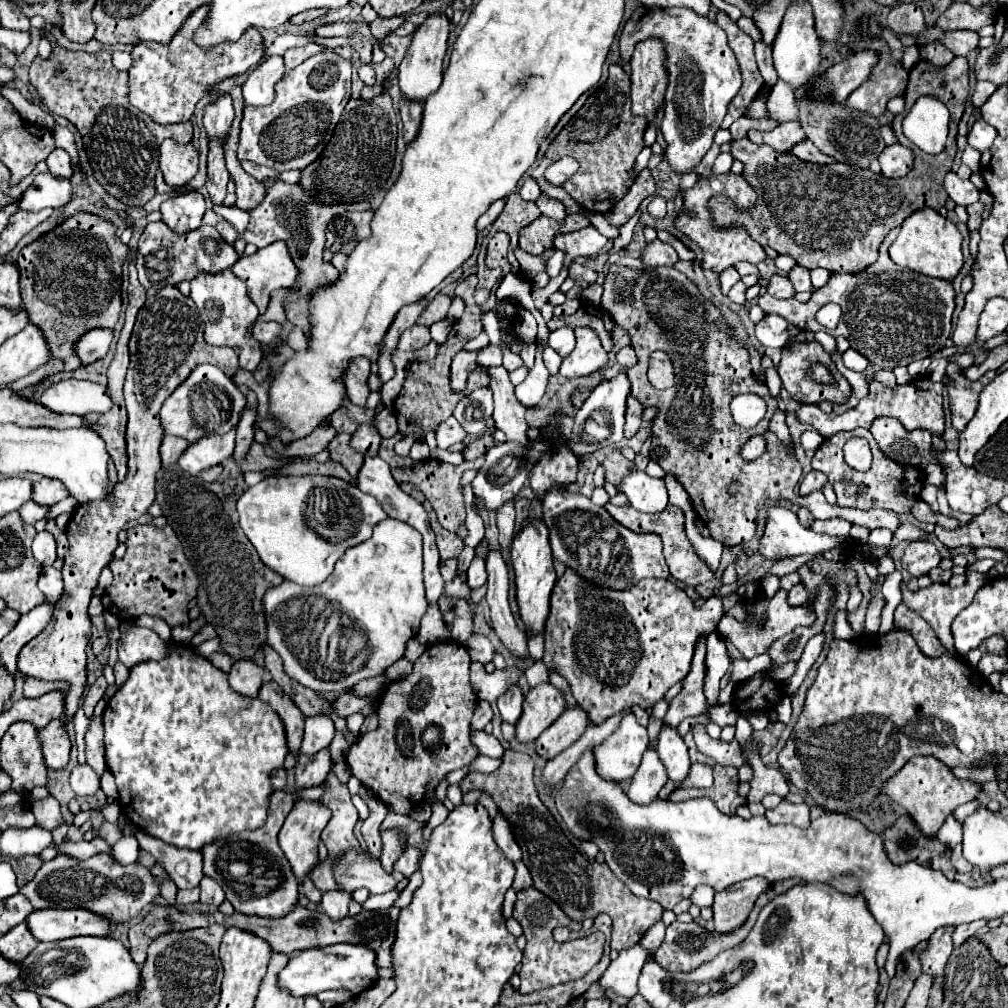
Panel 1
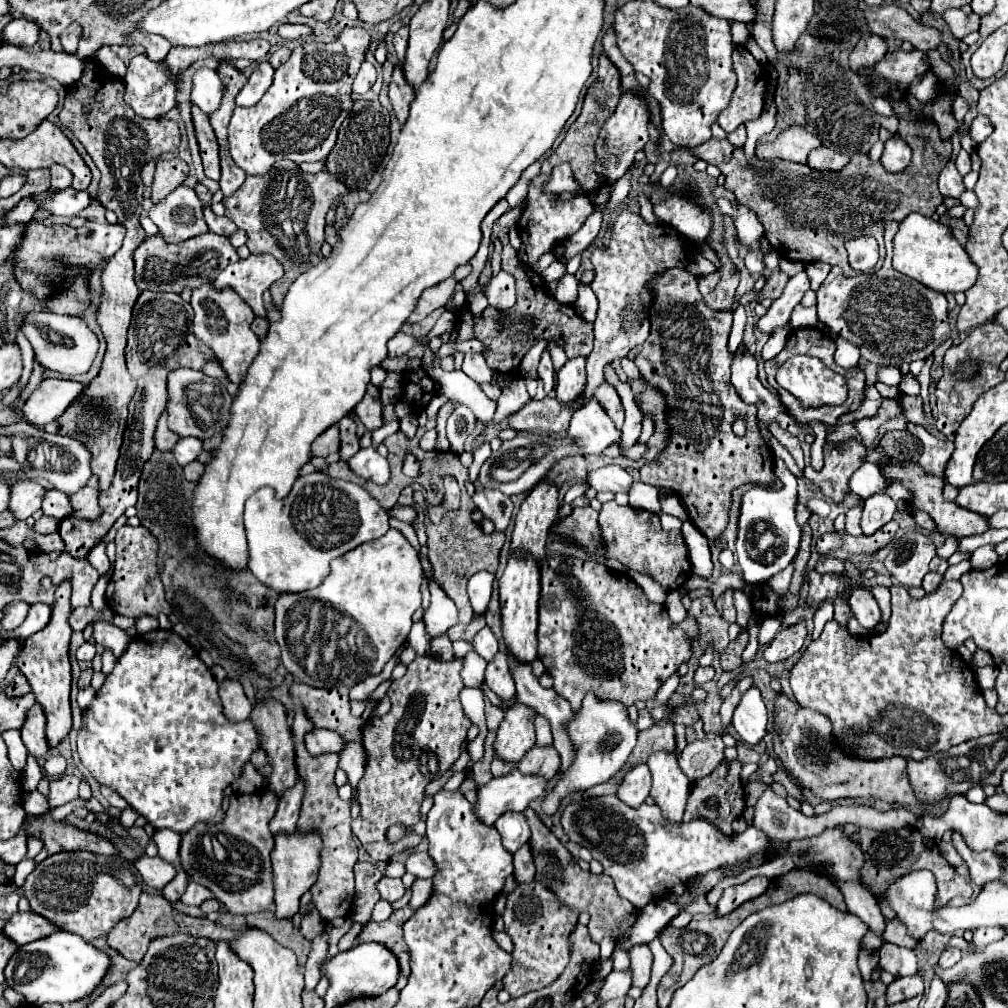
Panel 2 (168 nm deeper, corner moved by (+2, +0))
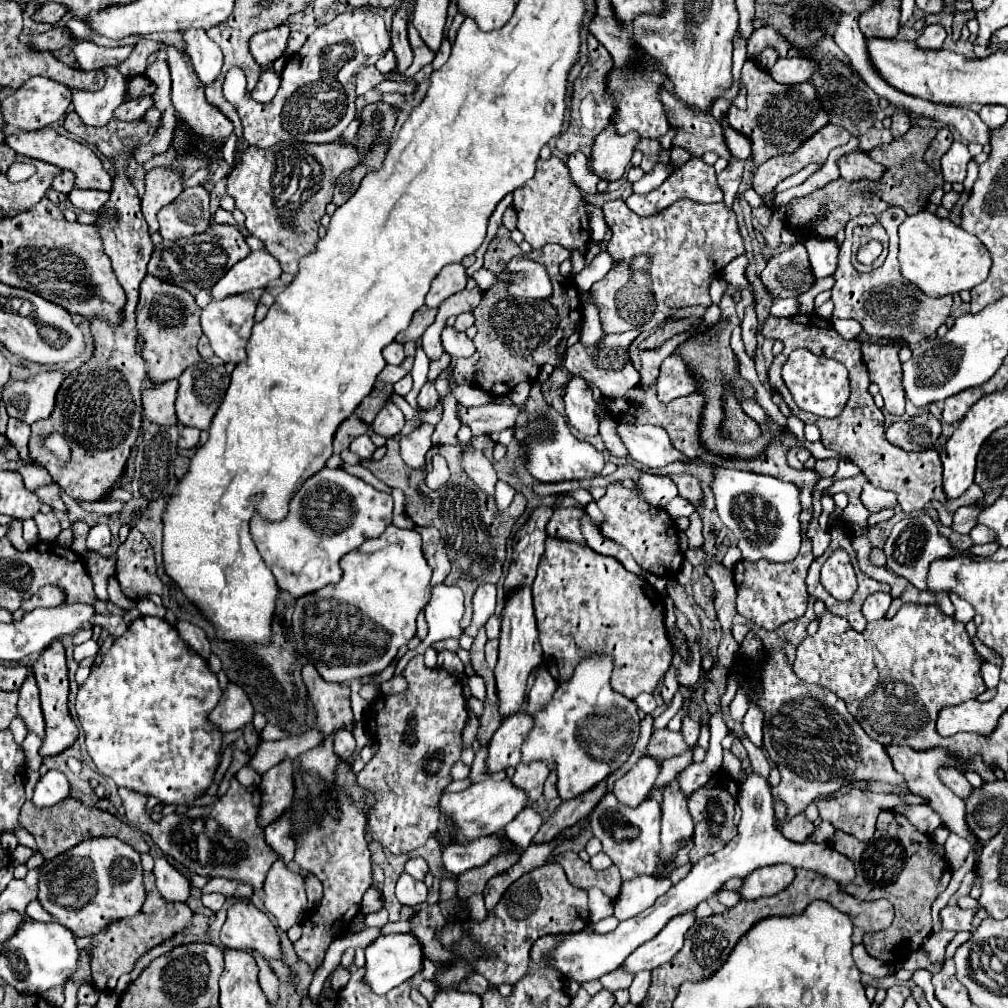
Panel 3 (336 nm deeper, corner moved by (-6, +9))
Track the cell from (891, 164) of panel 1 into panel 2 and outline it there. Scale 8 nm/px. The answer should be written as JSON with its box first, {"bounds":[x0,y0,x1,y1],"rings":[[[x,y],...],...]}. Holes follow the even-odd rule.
{"bounds":[882,134,912,172],"rings":[[[894,134],[886,142],[886,148],[882,154],[882,166],[886,166],[886,170],[890,170],[890,172],[898,172],[910,164],[910,158],[912,158],[910,146],[898,134]]]}

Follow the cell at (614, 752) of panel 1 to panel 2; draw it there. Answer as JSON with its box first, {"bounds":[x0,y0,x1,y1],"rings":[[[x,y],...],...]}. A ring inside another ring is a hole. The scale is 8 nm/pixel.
{"bounds":[542,692,638,816],"rings":[[[588,692],[584,696],[580,710],[576,710],[572,720],[566,724],[566,732],[568,732],[568,738],[572,740],[576,756],[574,756],[572,764],[568,766],[568,770],[564,770],[560,774],[556,786],[542,800],[542,812],[548,816],[552,816],[558,810],[562,798],[568,796],[570,792],[582,792],[582,790],[588,790],[596,784],[608,782],[626,764],[626,758],[630,756],[630,750],[634,748],[634,742],[638,738],[638,730],[630,722],[626,706],[622,706],[616,700],[600,700],[600,698],[596,698],[594,692]],[[612,734],[618,736],[616,746],[604,748],[604,742]]]}

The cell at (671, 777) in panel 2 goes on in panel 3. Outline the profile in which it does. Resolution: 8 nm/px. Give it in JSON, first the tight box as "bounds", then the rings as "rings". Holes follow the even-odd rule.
{"bounds":[662,779,692,859],"rings":[[[672,779],[662,787],[662,859],[672,859],[678,849],[678,839],[692,835],[692,821],[688,811],[688,799],[684,797],[678,779]]]}

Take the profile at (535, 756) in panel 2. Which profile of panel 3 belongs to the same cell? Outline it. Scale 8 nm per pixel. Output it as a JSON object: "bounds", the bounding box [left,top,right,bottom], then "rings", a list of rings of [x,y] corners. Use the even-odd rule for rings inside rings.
{"bounds":[512,761,548,805],"rings":[[[532,761],[530,765],[520,763],[516,767],[512,783],[528,793],[528,805],[532,805],[542,795],[546,777],[548,777],[548,765],[544,761]]]}

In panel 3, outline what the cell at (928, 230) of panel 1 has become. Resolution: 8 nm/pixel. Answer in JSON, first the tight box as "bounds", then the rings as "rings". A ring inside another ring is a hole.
{"bounds":[898,209,992,297],"rings":[[[926,209],[918,211],[916,215],[906,217],[906,221],[900,225],[900,253],[898,253],[898,259],[900,259],[902,275],[930,297],[954,295],[954,293],[960,293],[964,289],[972,289],[972,287],[980,285],[988,277],[990,265],[992,265],[990,253],[982,245],[980,239],[966,233],[960,225],[952,223],[950,219],[942,219],[936,213],[930,213]]]}

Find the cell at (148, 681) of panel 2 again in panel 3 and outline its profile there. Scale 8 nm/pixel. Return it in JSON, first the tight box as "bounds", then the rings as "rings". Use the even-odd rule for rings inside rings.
{"bounds":[76,617,224,805],"rings":[[[138,617],[102,655],[102,663],[92,667],[90,677],[78,691],[76,713],[84,729],[88,755],[102,775],[120,787],[156,797],[160,803],[190,805],[206,795],[218,769],[224,733],[210,723],[208,715],[220,697],[222,689],[216,673],[210,671],[206,659],[180,639],[174,625],[158,617]]]}

